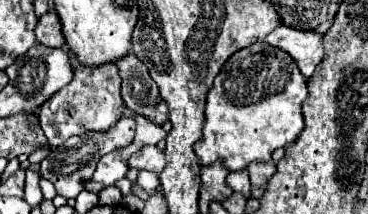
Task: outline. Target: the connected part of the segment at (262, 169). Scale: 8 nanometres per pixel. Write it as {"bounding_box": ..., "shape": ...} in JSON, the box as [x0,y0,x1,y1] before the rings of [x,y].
{"bounding_box":[249,162,275,198],"shape":[[[251,162],[249,166],[249,176],[251,176],[251,196],[261,198],[269,178],[275,174],[275,164],[273,162]]]}

